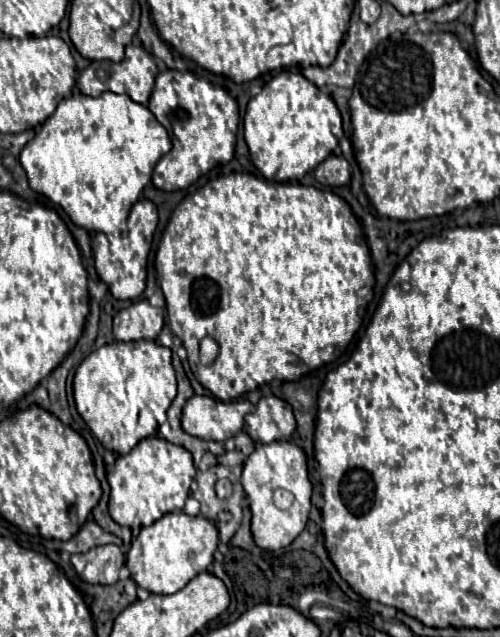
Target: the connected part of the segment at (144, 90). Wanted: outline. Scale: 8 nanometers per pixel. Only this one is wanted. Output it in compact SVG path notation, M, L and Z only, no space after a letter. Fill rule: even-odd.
M127 45L125 47L125 59L121 63L113 63L113 61L91 61L89 67L79 73L77 87L81 89L81 93L91 95L91 97L97 97L97 95L101 95L105 91L127 93L133 101L145 105L149 101L155 75L157 75L157 65L155 65L153 57L143 47Z

